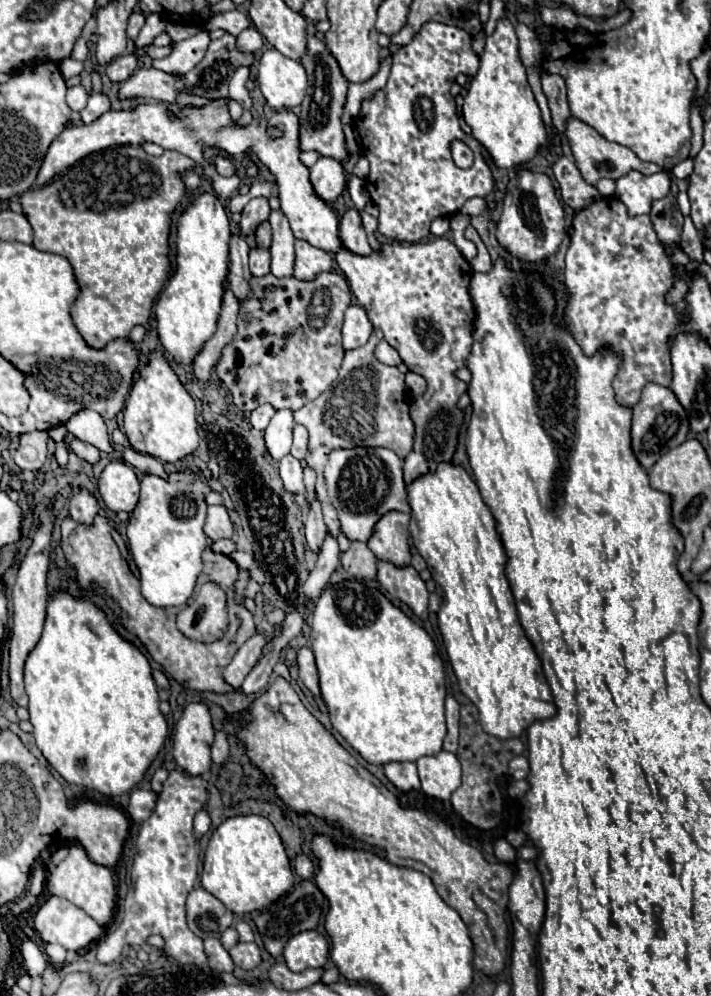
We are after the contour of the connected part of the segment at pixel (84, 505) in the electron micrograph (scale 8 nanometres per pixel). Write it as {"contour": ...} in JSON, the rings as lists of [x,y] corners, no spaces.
{"contour":[[[82,488],[78,494],[72,496],[72,500],[70,500],[70,516],[76,522],[90,526],[96,514],[98,514],[98,500],[90,490]]]}

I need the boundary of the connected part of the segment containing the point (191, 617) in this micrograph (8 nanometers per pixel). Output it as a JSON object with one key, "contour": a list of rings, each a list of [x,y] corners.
{"contour":[[[212,582],[204,584],[194,602],[178,614],[178,630],[192,640],[212,642],[220,638],[228,620],[224,612],[226,594]]]}

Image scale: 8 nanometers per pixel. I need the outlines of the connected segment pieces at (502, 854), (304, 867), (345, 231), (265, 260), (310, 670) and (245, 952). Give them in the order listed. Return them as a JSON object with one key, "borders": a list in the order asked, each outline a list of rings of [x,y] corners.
{"borders":[[[[504,838],[494,844],[494,854],[502,862],[516,862],[516,850]]],[[[296,856],[296,860],[294,860],[294,870],[296,870],[296,874],[300,876],[300,878],[312,878],[312,874],[314,874],[314,864],[312,864],[312,860],[308,858],[308,856]]],[[[350,208],[344,212],[344,216],[340,220],[340,238],[342,238],[342,244],[354,254],[372,252],[368,238],[366,238],[366,230],[362,226],[360,210],[356,210],[356,208]]],[[[268,248],[250,250],[250,272],[254,276],[264,276],[270,272],[270,250]]],[[[302,648],[302,650],[298,652],[298,672],[300,672],[300,678],[302,678],[304,686],[306,686],[316,698],[320,698],[318,670],[316,670],[314,656],[312,656],[312,650],[310,650],[310,648]]],[[[238,942],[232,950],[230,950],[230,956],[234,960],[234,964],[242,970],[252,970],[260,964],[260,950],[254,942],[250,944],[244,944],[244,942]]]]}

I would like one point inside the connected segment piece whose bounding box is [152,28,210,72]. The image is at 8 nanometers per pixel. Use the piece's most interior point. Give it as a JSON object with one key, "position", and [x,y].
{"position":[186,54]}

